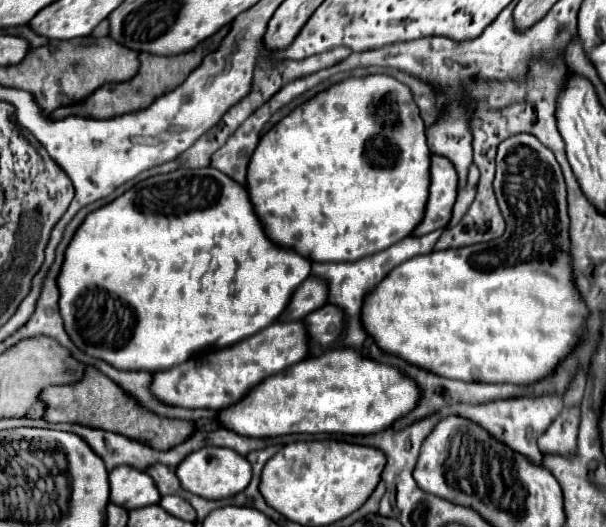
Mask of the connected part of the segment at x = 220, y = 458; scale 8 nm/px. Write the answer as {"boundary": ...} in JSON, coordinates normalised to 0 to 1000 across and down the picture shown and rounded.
{"boundary":[[[332,848],[328,856],[318,856],[295,886],[289,890],[289,901],[295,905],[302,928],[342,943],[342,947],[368,947],[381,943],[394,932],[401,932],[411,913],[414,913],[414,882],[411,875],[394,863],[384,852],[368,852],[368,848]]]}

